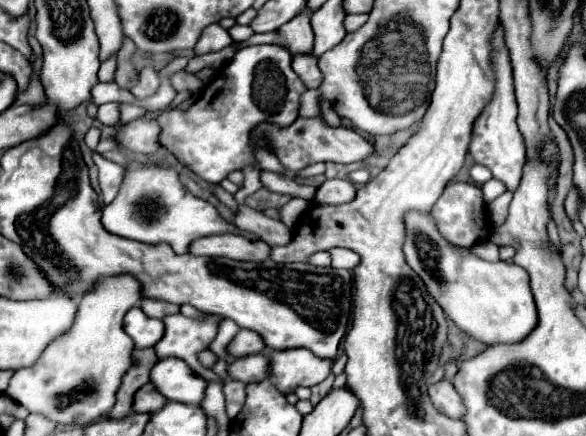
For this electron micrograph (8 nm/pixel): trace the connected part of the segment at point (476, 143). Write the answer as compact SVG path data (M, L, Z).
M498 24L496 34L492 34L492 70L496 70L496 90L492 92L492 102L480 112L472 128L470 140L470 156L476 164L486 166L496 180L504 182L508 190L516 190L522 178L522 164L526 160L526 146L524 138L520 138L520 130L516 126L516 98L514 98L514 78L512 78L512 64L508 58L508 46L504 42L504 28Z

